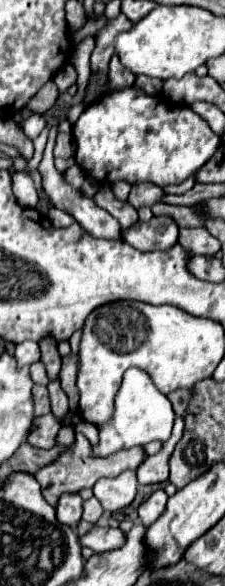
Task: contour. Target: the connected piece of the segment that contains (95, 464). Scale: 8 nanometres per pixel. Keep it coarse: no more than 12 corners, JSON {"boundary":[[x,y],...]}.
{"boundary":[[82,433],[37,470],[41,494],[55,508],[61,494],[93,488],[125,468],[137,470],[143,448],[91,456]]}

